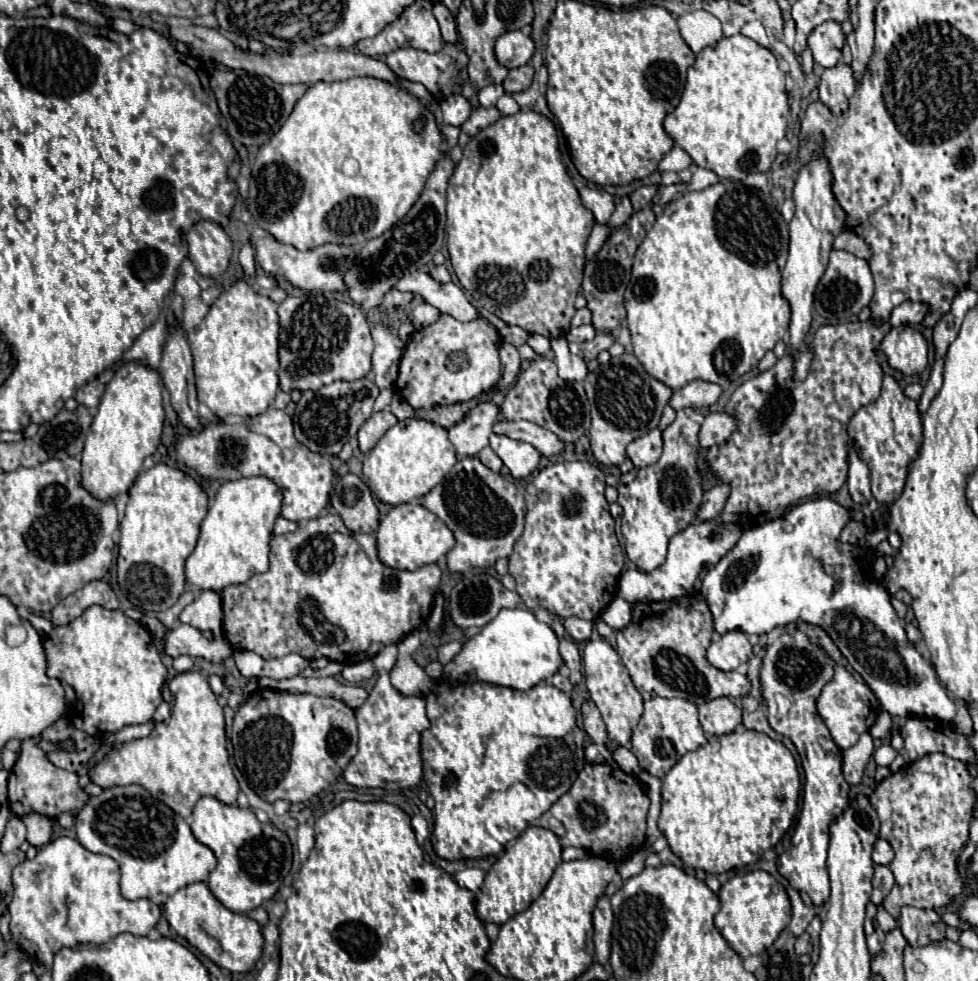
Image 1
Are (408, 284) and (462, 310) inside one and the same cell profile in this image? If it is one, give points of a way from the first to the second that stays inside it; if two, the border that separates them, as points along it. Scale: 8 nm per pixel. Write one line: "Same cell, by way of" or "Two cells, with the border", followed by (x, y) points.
Same cell, by way of (434, 296)

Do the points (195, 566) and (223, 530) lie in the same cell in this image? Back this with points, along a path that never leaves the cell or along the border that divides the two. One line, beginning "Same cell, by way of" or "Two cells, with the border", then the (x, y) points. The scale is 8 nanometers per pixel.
Same cell, by way of (213, 550)

